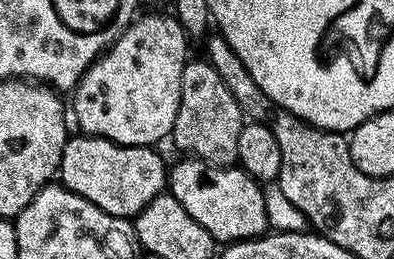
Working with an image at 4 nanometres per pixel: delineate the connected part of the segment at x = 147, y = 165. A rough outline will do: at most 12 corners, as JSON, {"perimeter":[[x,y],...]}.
{"perimeter":[[71,136],[61,184],[133,219],[168,185],[157,148]]}

